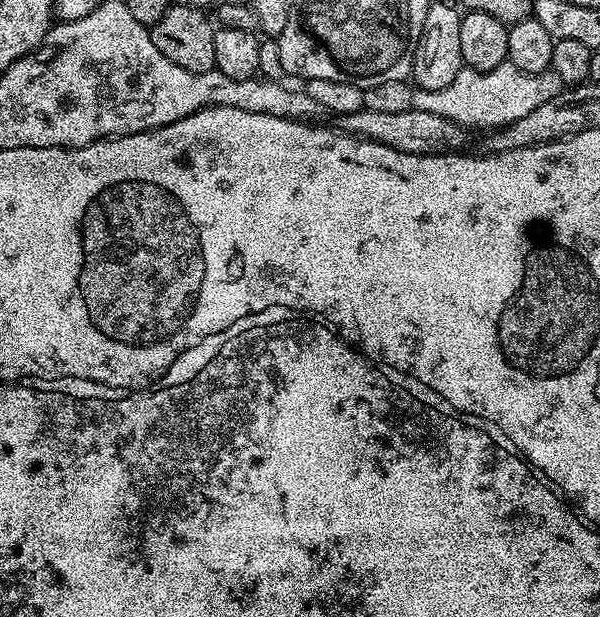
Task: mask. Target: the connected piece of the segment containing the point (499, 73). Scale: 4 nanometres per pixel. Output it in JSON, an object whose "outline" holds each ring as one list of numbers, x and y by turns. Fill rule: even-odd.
{"outline":[[508,62,497,65,497,69,489,69,488,71,475,71,471,67,464,66,457,73,457,77,453,77,453,82,445,85,445,89,437,89,436,91,416,89,413,93,413,107,425,109,425,113,437,113,437,117,449,117,449,121,457,121,468,129,474,129,474,127,494,129,504,127,521,117,525,117,525,113,530,113,536,109,537,105,542,105,550,98,557,97,563,90,565,90,565,85,561,81,561,77,557,77,557,73,553,70,530,75,529,73,521,73,521,69,517,69]]}

